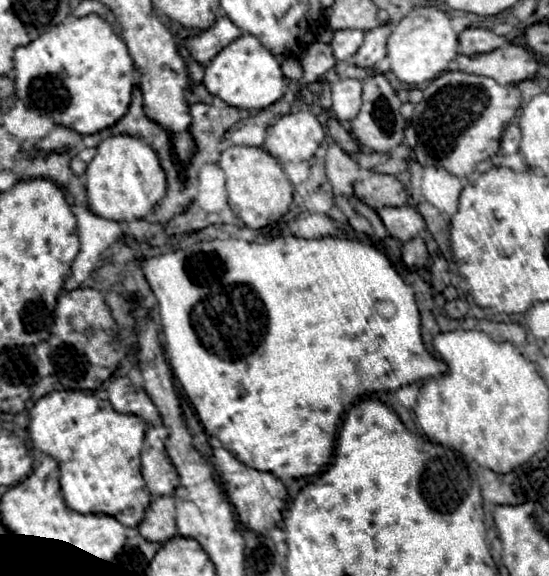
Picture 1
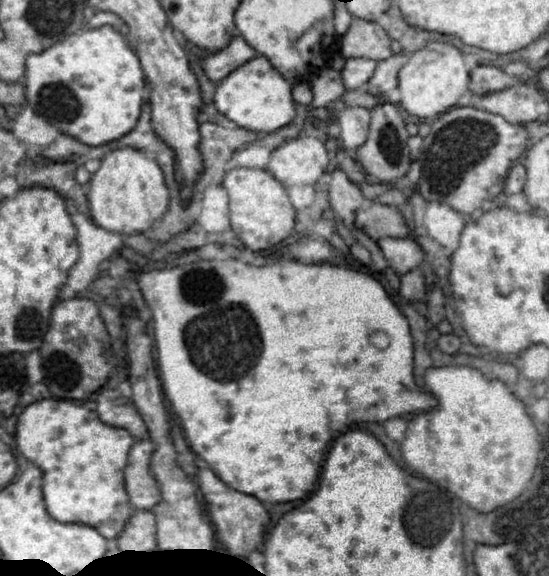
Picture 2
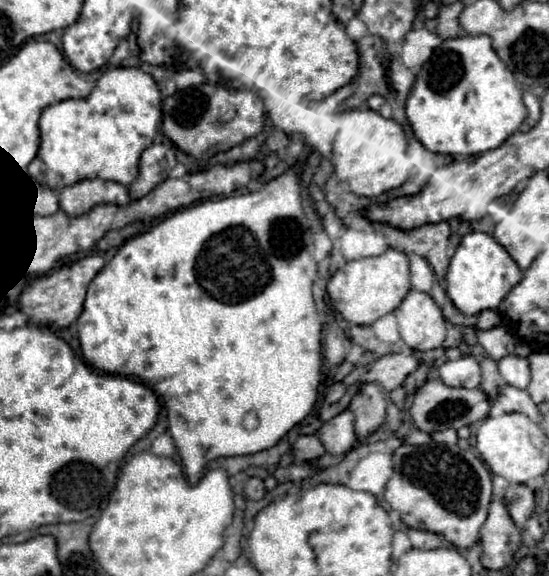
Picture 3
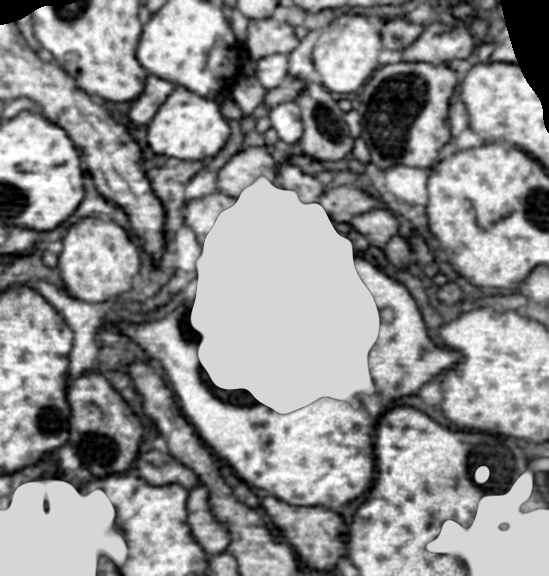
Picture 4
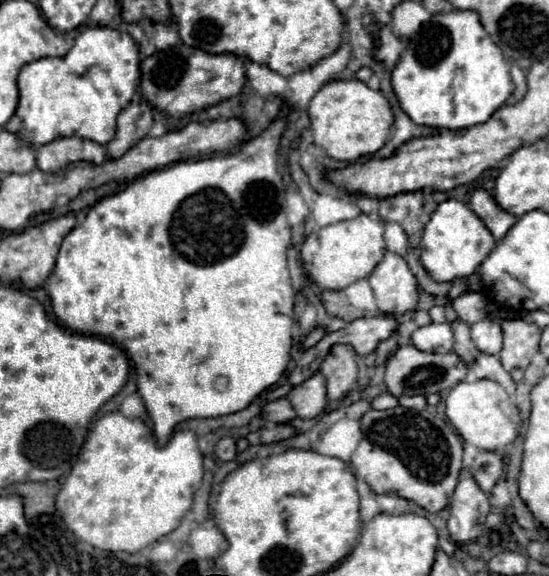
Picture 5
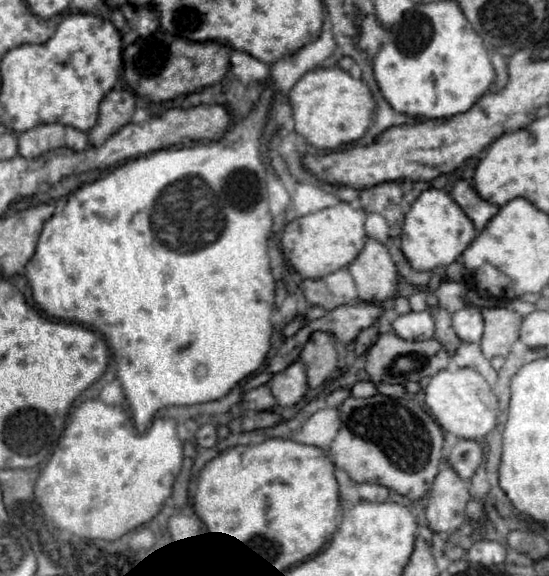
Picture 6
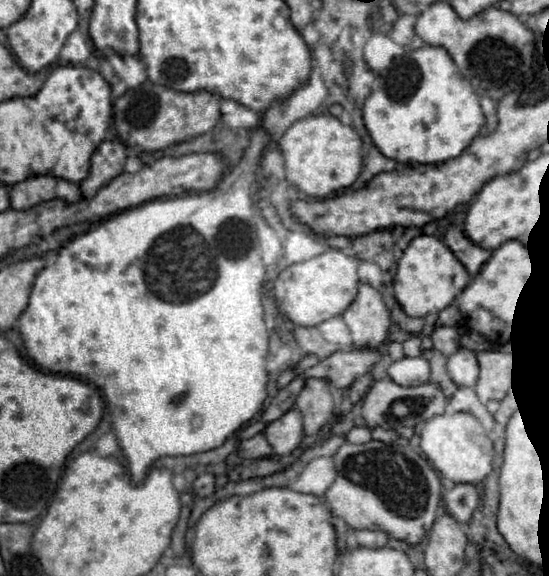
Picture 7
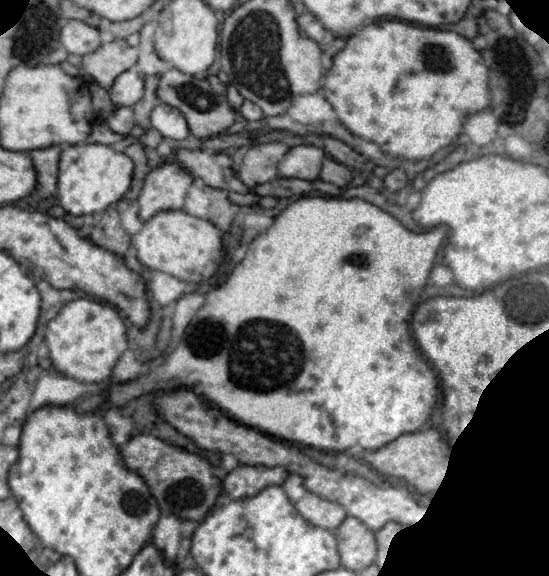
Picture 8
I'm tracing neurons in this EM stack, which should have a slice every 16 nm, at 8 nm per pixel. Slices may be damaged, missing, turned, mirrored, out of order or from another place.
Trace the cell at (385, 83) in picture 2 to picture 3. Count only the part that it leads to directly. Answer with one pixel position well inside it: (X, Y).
(514, 400)

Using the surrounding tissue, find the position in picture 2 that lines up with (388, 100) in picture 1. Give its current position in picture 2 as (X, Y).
(396, 131)

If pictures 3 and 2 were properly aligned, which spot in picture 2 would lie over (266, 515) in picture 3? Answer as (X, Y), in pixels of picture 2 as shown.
(475, 334)

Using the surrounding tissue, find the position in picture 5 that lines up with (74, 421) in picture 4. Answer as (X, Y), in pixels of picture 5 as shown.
(200, 54)

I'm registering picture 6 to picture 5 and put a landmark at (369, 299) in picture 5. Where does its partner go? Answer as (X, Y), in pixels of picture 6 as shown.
(350, 287)

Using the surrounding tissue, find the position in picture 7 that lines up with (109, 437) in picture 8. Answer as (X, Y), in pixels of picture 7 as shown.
(237, 100)

